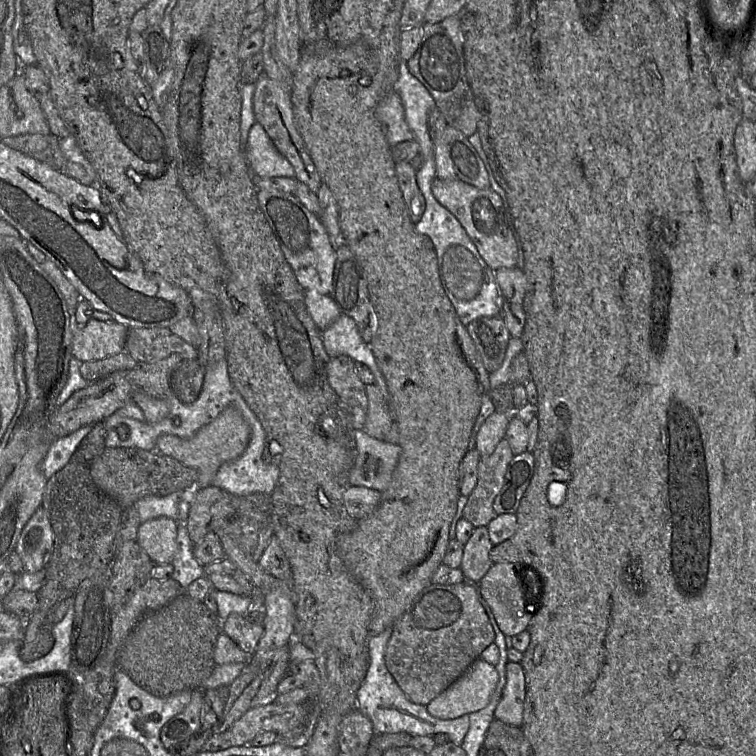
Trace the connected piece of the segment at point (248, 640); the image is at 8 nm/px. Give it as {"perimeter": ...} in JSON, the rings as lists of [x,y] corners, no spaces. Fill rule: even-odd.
{"perimeter":[[[231,613],[222,621],[221,632],[229,636],[243,651],[252,655],[263,634],[263,624],[251,621],[243,614]]]}

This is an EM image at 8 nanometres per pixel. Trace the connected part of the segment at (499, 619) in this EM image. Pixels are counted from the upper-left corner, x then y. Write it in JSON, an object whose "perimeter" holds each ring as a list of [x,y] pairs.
{"perimeter":[[[493,563],[479,583],[479,593],[488,603],[500,630],[505,636],[515,636],[525,631],[531,618],[537,613],[537,609],[535,610],[534,603],[534,585],[528,574],[529,569],[524,571],[522,565],[520,566],[521,568],[519,570],[518,567],[515,566],[515,563]]]}

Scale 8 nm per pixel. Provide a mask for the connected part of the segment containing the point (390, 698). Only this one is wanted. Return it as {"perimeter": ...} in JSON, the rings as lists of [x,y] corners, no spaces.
{"perimeter":[[[392,627],[367,641],[369,650],[369,666],[365,679],[357,693],[357,709],[372,722],[376,734],[406,732],[412,736],[433,736],[437,733],[448,735],[450,742],[462,745],[470,727],[469,714],[456,719],[439,719],[429,714],[426,706],[413,703],[397,684],[386,667],[385,652],[392,634]]]}

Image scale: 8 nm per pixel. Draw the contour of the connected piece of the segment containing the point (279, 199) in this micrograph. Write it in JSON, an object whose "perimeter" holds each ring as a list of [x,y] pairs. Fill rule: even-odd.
{"perimeter":[[[258,189],[258,204],[296,280],[306,292],[329,295],[336,260],[336,247],[319,216],[303,206],[294,194],[277,189]]]}

